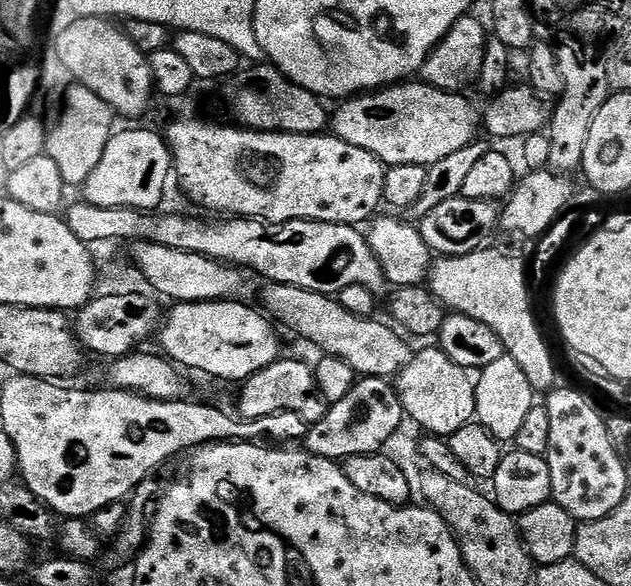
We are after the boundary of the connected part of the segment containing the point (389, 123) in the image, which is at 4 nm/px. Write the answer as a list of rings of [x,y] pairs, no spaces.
[[[403,81],[393,87],[384,87],[369,93],[359,93],[337,104],[338,112],[332,115],[332,131],[338,138],[372,153],[383,165],[420,165],[429,168],[436,161],[444,161],[452,153],[475,142],[474,126],[480,119],[474,116],[467,96],[452,91],[441,91],[421,81]]]

